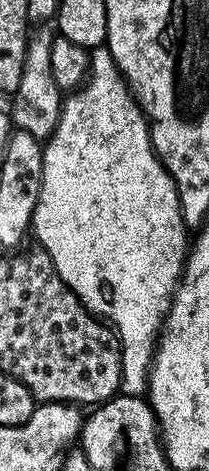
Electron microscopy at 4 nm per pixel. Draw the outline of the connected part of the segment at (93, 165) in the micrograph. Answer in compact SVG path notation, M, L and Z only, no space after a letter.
M98 48L90 55L90 73L85 83L77 90L65 95L60 120L49 138L44 142L44 176L38 203L34 209L34 221L32 223L33 237L38 237L37 245L52 256L52 264L56 272L62 275L63 280L76 292L76 296L85 301L91 314L105 320L118 332L118 340L122 343L122 384L121 393L142 396L147 393L150 368L154 360L156 343L160 337L160 331L164 325L164 319L170 308L170 299L181 279L184 263L188 253L188 227L182 221L182 205L178 199L178 185L174 183L174 177L164 168L164 164L156 156L154 145L150 139L150 124L146 120L138 106L138 100L130 92L126 85L126 79L118 70L109 49Z

